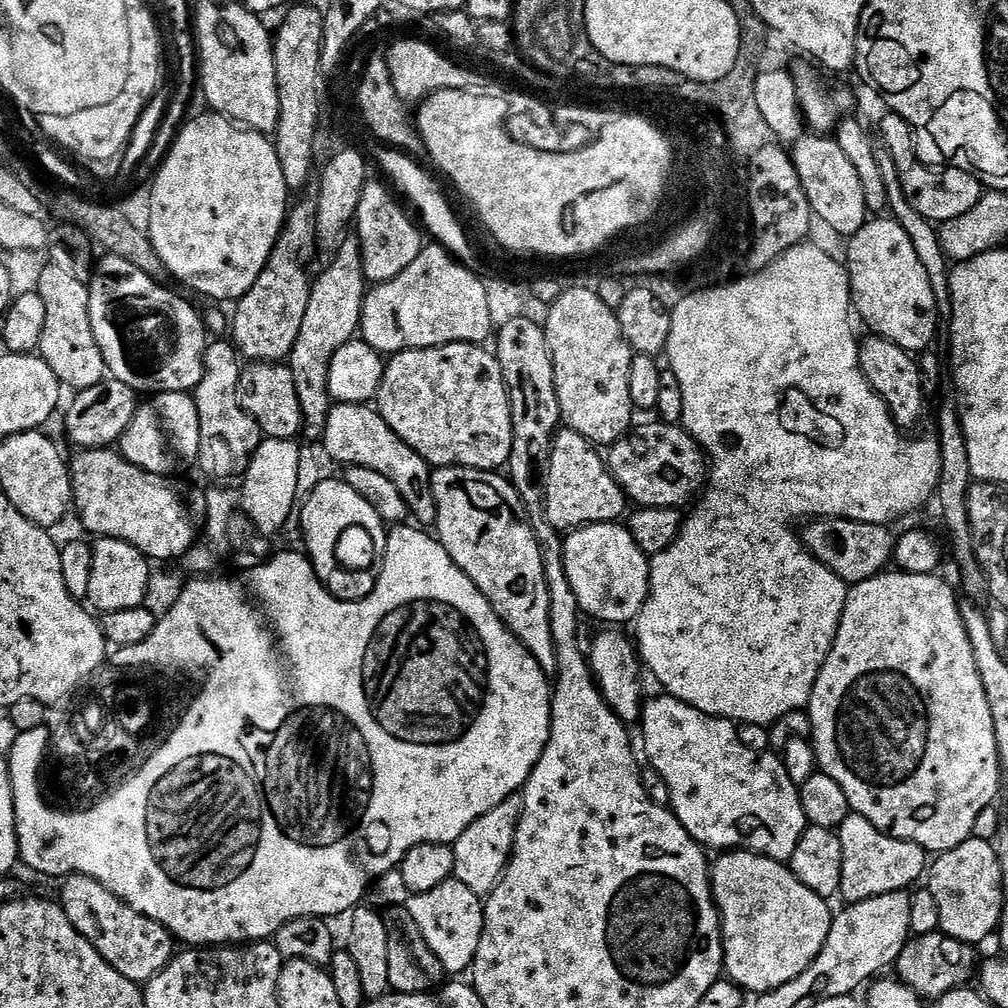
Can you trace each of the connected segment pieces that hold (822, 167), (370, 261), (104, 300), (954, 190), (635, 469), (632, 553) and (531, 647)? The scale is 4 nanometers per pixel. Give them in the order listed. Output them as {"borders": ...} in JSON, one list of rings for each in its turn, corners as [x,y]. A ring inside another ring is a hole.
{"borders":[[[[824,134],[807,135],[790,148],[790,155],[806,190],[813,217],[819,223],[821,220],[826,227],[833,228],[843,238],[850,238],[855,232],[862,230],[862,226],[870,219],[866,197],[862,194],[862,182],[836,139]]],[[[369,182],[362,190],[362,198],[356,207],[354,236],[360,241],[365,281],[373,285],[384,284],[402,274],[402,270],[406,270],[406,266],[410,266],[410,262],[414,262],[414,258],[418,258],[426,246],[426,240],[420,237],[422,232],[417,221],[412,221],[400,209],[401,201],[388,188],[387,190],[376,182]]],[[[108,254],[103,257],[105,260],[95,265],[92,273],[92,279],[88,284],[88,297],[90,298],[90,326],[94,334],[94,342],[98,342],[98,350],[104,359],[104,367],[110,373],[111,379],[126,382],[126,386],[130,386],[137,394],[159,394],[162,392],[187,392],[191,393],[202,382],[203,378],[203,356],[210,343],[210,336],[204,329],[204,324],[200,321],[200,316],[195,307],[189,304],[183,296],[176,295],[172,288],[164,288],[158,282],[151,280],[146,274],[142,274],[142,270],[138,270],[138,266],[130,266],[130,262],[126,262],[122,258]]],[[[891,111],[889,116],[883,119],[879,139],[888,147],[885,148],[886,155],[893,159],[897,168],[906,200],[925,219],[931,222],[953,220],[974,210],[974,206],[978,206],[978,202],[984,197],[986,189],[974,174],[966,174],[951,166],[943,170],[925,166],[916,154],[916,142],[910,122],[906,122],[906,118],[902,118],[898,113]]],[[[644,424],[633,427],[621,440],[611,445],[607,453],[606,463],[612,472],[612,477],[624,489],[624,495],[633,505],[642,508],[680,508],[688,499],[701,495],[706,484],[706,457],[700,443],[689,434],[687,428],[677,424]]],[[[623,523],[585,524],[582,528],[569,531],[563,537],[564,569],[566,578],[570,578],[570,586],[580,603],[580,611],[585,617],[593,616],[602,620],[606,626],[631,625],[639,616],[642,606],[648,597],[650,582],[650,557],[634,542],[631,532]]],[[[437,468],[432,474],[432,489],[434,490],[434,502],[436,503],[436,523],[434,525],[434,532],[441,546],[446,550],[446,554],[450,554],[452,561],[466,573],[470,578],[470,582],[474,582],[474,586],[478,586],[478,590],[486,598],[486,602],[490,602],[490,606],[493,610],[500,615],[502,623],[519,638],[524,649],[536,659],[538,666],[542,666],[544,672],[549,674],[555,673],[556,643],[554,642],[554,634],[550,632],[550,590],[546,586],[546,574],[542,566],[540,543],[537,542],[536,536],[532,532],[532,526],[528,523],[524,504],[520,500],[518,490],[512,484],[511,479],[509,479],[507,475],[501,474],[499,471],[483,472],[477,468]]]]}

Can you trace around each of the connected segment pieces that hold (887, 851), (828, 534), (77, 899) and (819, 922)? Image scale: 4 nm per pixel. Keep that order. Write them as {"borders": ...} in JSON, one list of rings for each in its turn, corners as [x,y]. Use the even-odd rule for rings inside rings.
{"borders":[[[[851,814],[838,829],[842,842],[842,882],[839,895],[855,902],[891,892],[911,889],[911,884],[926,872],[926,853],[913,840],[899,840],[879,832],[866,818]]],[[[831,518],[813,519],[808,526],[809,528],[802,532],[805,548],[814,558],[818,558],[818,562],[822,562],[834,574],[838,574],[838,578],[842,578],[849,586],[881,575],[893,563],[896,536],[891,532],[891,527]]],[[[73,874],[63,881],[58,903],[64,909],[66,918],[102,954],[118,974],[128,980],[147,982],[153,980],[171,962],[174,955],[174,937],[156,920],[146,918],[134,910],[125,900],[119,900],[106,886],[94,878]]],[[[728,850],[721,856],[724,857],[717,864],[715,861],[711,865],[710,871],[712,874],[712,894],[716,897],[716,907],[720,910],[720,919],[724,930],[724,972],[727,979],[740,985],[745,993],[752,994],[752,992],[756,992],[755,994],[763,994],[782,986],[786,982],[790,982],[794,978],[798,978],[798,974],[805,972],[814,962],[814,958],[822,950],[822,946],[826,942],[826,934],[830,934],[834,912],[833,909],[828,909],[829,901],[825,897],[814,894],[814,890],[802,886],[802,882],[798,882],[798,878],[793,874],[791,867],[787,863],[771,860],[765,856],[743,850]]]]}

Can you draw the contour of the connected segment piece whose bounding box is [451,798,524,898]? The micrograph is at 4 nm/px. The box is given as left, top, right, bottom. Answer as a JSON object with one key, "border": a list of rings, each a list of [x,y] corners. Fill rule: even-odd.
{"border":[[[513,798],[503,800],[494,810],[490,810],[482,818],[478,818],[451,845],[454,854],[454,876],[474,894],[481,898],[487,897],[489,892],[496,889],[497,882],[504,874],[504,867],[508,865],[508,858],[512,854],[512,847],[516,841],[516,824],[520,821],[520,811],[524,808],[523,799]]]}

